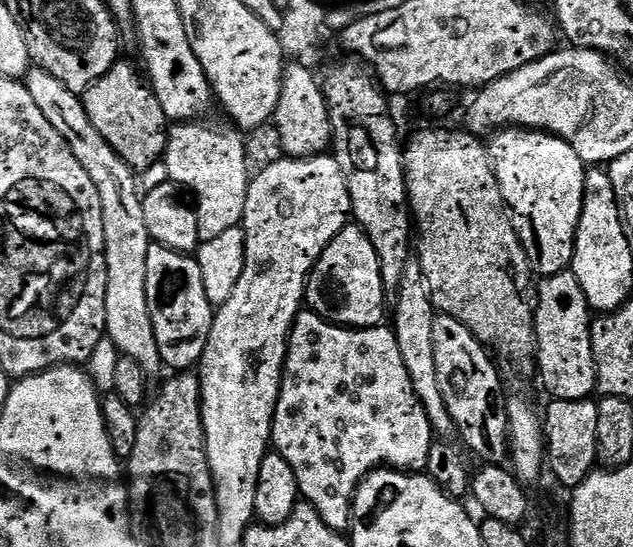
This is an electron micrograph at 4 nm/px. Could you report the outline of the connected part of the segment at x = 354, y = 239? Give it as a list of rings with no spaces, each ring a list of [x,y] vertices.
[[[351,221],[332,237],[324,253],[314,262],[306,283],[305,306],[339,327],[357,329],[379,326],[385,315],[387,318],[386,298],[388,292],[380,273],[380,257],[376,257],[376,249],[364,228]]]

